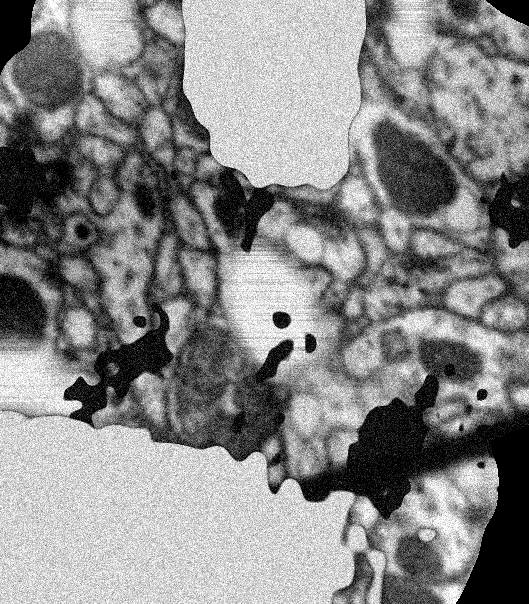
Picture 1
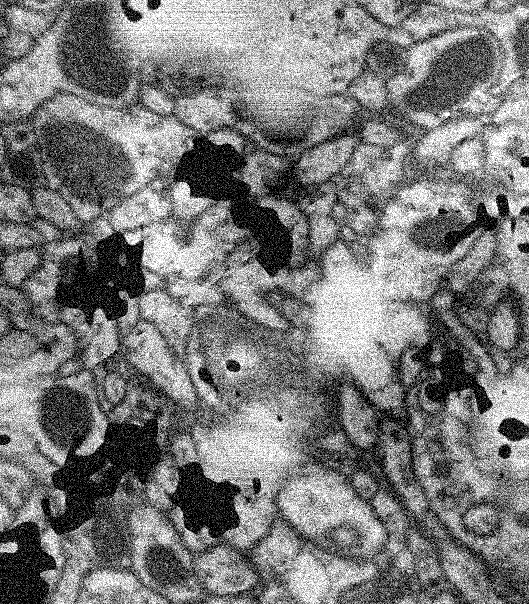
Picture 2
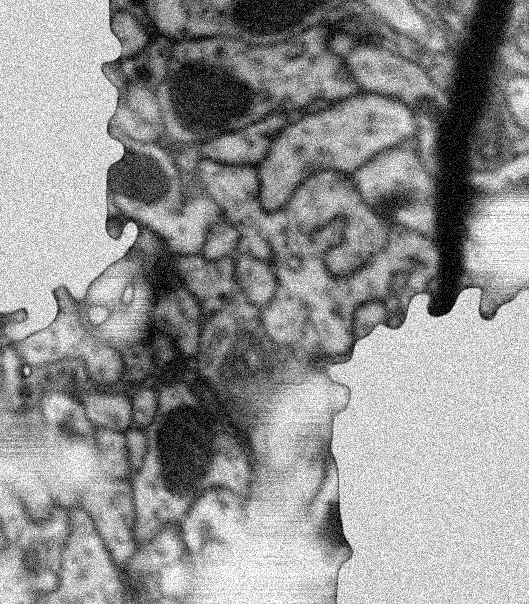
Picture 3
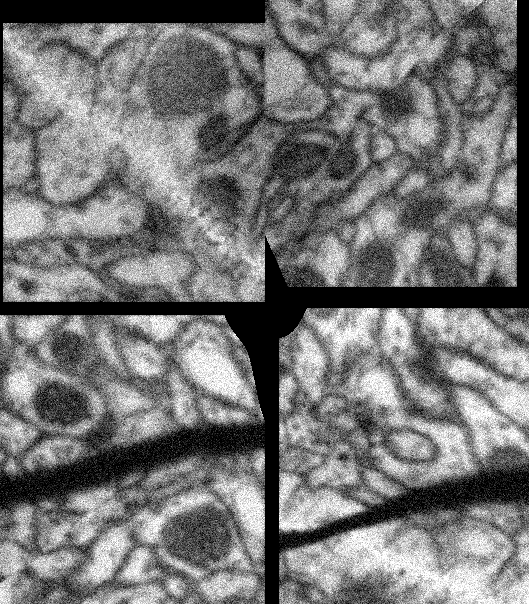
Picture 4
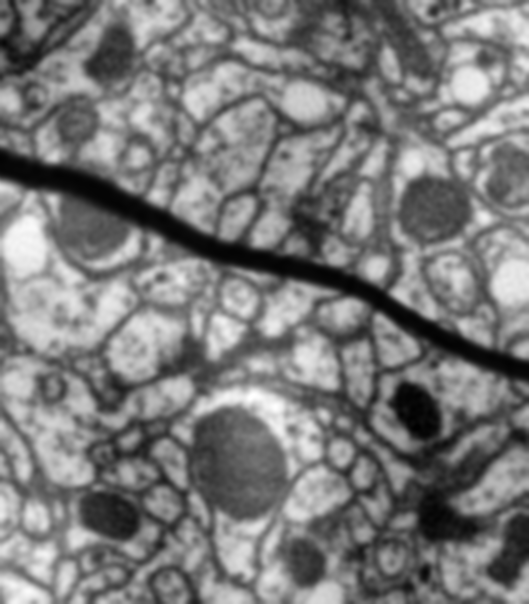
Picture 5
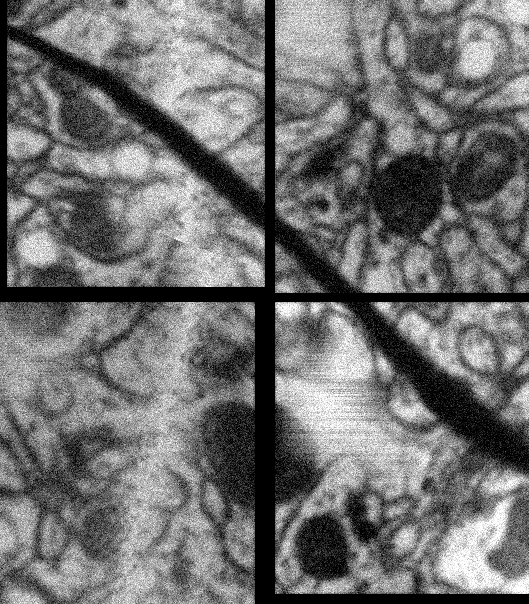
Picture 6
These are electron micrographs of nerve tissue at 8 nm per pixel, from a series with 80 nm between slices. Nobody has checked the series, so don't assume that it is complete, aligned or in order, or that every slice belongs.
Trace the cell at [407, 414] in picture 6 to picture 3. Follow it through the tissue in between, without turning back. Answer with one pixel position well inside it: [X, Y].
[326, 537]

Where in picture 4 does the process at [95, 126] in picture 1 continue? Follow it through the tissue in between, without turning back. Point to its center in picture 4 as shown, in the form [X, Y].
[227, 584]

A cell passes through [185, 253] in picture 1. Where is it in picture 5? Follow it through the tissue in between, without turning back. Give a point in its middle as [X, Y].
[237, 297]

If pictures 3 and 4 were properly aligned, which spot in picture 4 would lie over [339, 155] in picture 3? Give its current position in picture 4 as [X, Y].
[60, 128]

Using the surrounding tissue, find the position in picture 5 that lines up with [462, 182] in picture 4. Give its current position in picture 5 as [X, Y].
[383, 124]

